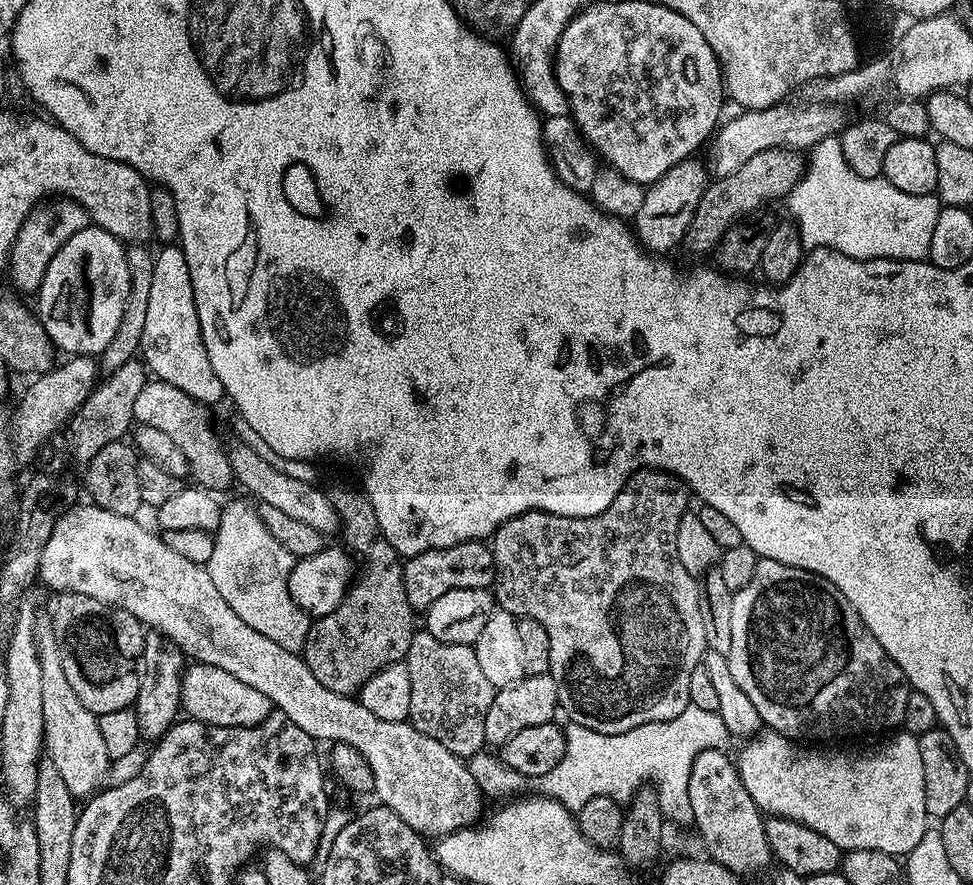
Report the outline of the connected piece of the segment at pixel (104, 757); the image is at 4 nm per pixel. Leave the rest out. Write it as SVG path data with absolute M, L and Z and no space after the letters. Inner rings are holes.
M37 623L36 645L42 668L42 722L47 759L54 762L72 796L91 797L105 783L110 763L106 746L102 743L102 733L98 730L97 715L86 710L82 698L74 694L58 654L58 642L47 623Z

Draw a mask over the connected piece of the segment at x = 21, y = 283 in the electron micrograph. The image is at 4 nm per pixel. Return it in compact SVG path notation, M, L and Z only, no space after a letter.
M52 198L33 208L26 222L22 222L16 240L12 243L10 269L12 268L13 285L11 284L11 287L20 294L39 292L42 278L46 278L46 266L50 266L50 258L54 258L54 254L58 254L62 245L70 238L74 238L78 230L89 227L89 224L86 210L73 200Z

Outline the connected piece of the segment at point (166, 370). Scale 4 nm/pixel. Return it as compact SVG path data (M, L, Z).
M164 246L159 249L154 266L154 283L150 286L150 306L146 310L146 330L142 334L142 360L149 373L157 380L164 380L170 386L178 386L186 394L205 406L213 406L225 399L222 382L210 366L210 354L202 342L202 326L198 322L198 310L194 306L194 286L190 282L190 266L186 266L186 254L178 246Z

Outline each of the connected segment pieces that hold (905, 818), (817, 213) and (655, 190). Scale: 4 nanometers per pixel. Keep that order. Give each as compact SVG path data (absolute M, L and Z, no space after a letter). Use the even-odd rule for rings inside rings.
M764 730L745 743L748 745L741 750L740 757L735 757L734 763L740 771L742 786L746 786L746 794L750 794L761 813L798 822L822 834L822 838L830 838L830 842L844 852L878 850L904 858L918 846L922 834L930 827L926 810L926 773L919 739L903 730L888 739L892 738L873 752L819 752L816 749L819 747L805 746L779 732Z
M836 136L815 144L806 156L803 176L786 197L791 223L799 229L800 241L805 249L832 248L855 260L924 260L930 238L934 235L934 222L941 210L939 196L902 194L898 186L890 186L883 175L862 178L850 170Z
M689 158L678 162L662 178L647 185L642 198L642 206L634 217L634 235L640 242L641 248L653 254L668 254L671 248L685 243L688 227L694 218L694 210L698 210L698 202L702 198L706 187L704 180L706 164L700 158Z

